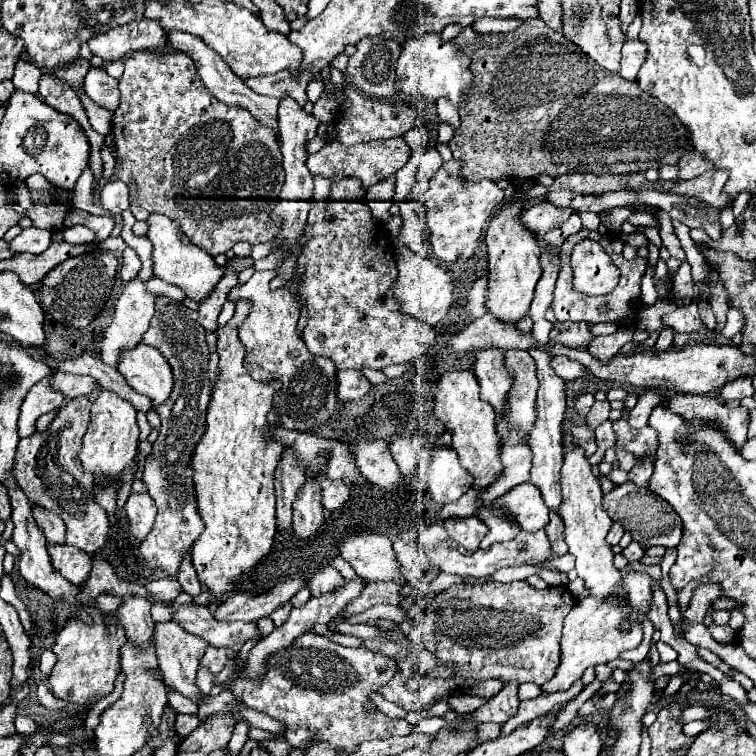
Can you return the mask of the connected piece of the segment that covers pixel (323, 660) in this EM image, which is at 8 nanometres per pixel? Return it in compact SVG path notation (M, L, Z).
M306 633L298 637L298 643L274 655L266 677L260 681L236 677L228 683L228 689L234 697L244 699L248 707L280 721L284 725L284 739L292 747L326 743L336 751L352 753L362 741L410 735L414 731L414 725L406 719L390 719L378 709L368 709L368 703L372 703L370 693L380 693L398 671L396 659L388 655L366 647L344 647L322 635Z

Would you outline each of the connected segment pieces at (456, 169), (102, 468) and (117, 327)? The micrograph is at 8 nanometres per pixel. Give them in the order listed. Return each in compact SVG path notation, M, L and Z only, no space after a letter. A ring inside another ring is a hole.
M458 161L444 163L434 177L430 179L430 187L426 193L418 197L418 201L426 209L426 225L430 229L430 245L432 253L442 261L464 261L474 255L476 243L486 227L490 215L496 205L504 199L504 191L492 181L478 183L462 183L460 181L460 165Z
M104 389L98 399L92 405L88 431L84 435L82 443L82 467L86 471L92 471L94 481L102 485L104 481L110 481L112 487L120 485L122 471L134 465L134 457L138 453L138 423L136 423L136 409L126 399L118 397L116 393Z
M132 279L124 287L124 291L122 291L118 303L116 303L114 319L112 319L110 327L104 331L104 339L100 343L100 361L104 365L116 369L118 367L118 361L120 361L120 353L126 351L126 349L136 347L138 343L142 343L142 335L144 335L144 331L148 327L148 321L152 319L152 315L156 311L154 309L154 301L156 301L156 295L148 293L146 291L146 285L140 279Z

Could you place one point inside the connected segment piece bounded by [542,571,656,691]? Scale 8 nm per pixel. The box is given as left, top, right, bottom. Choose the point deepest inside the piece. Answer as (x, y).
(592, 634)

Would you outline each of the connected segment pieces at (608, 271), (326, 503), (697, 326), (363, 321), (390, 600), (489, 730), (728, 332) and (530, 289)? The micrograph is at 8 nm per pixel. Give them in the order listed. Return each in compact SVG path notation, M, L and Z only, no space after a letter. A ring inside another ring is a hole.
M584 239L584 241L574 245L570 259L572 269L574 269L574 277L572 277L574 291L578 291L582 295L604 295L604 293L610 293L610 291L616 289L620 278L620 270L603 251L601 245L590 241L590 239Z
M320 477L320 487L322 487L322 507L328 511L342 507L350 495L350 487L344 485L342 481Z
M696 302L677 307L674 312L664 315L662 321L666 327L671 327L679 333L698 333L705 341L710 343L716 341L716 337L703 324L698 313L698 303Z
M328 201L324 207L314 205L308 213L304 233L310 239L306 241L306 245L302 247L300 257L298 257L298 275L300 275L300 279L288 283L288 289L292 291L294 299L298 299L298 303L302 307L306 307L306 311L308 311L308 323L304 327L302 339L306 343L306 349L312 355L322 355L322 357L334 359L338 369L360 369L362 371L362 369L384 369L384 367L394 365L394 363L408 363L408 361L420 357L422 353L426 353L430 349L430 325L428 323L418 323L418 319L410 319L410 317L402 315L398 311L398 303L394 303L394 297L390 295L390 283L394 283L394 279L398 275L396 261L394 261L394 249L392 249L394 241L388 237L388 233L382 229L382 225L372 217L372 211L366 205L366 201Z
M370 583L370 585L366 585L366 589L354 601L350 601L344 607L342 615L362 613L362 611L366 611L372 605L378 605L378 603L400 605L400 601L402 601L402 597L398 593L400 587L402 587L402 583Z
M481 723L477 733L477 740L483 743L498 738L502 726L502 724L497 723Z
M732 307L732 309L728 311L728 321L726 321L726 327L722 329L722 335L728 337L728 339L732 339L732 337L744 327L744 323L746 323L746 317L744 317L742 309Z
M520 203L504 207L502 213L492 219L486 233L486 245L488 245L486 309L504 323L516 323L528 313L534 297L534 287L542 273L538 259L538 241L526 227L522 227L518 215L520 215Z

